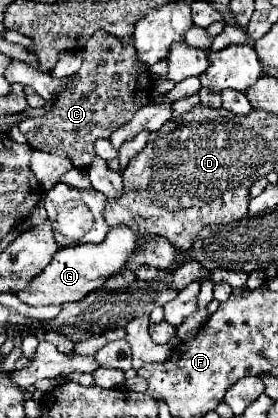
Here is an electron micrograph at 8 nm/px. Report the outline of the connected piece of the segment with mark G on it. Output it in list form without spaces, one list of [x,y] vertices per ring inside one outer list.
[[[116,225],[110,229],[106,239],[98,245],[72,245],[66,249],[58,249],[52,257],[52,261],[28,283],[26,289],[16,291],[20,301],[32,307],[42,307],[42,305],[62,305],[68,301],[80,301],[88,293],[100,289],[106,281],[108,275],[120,271],[128,257],[136,251],[136,241],[140,237],[126,229],[126,225]]]

